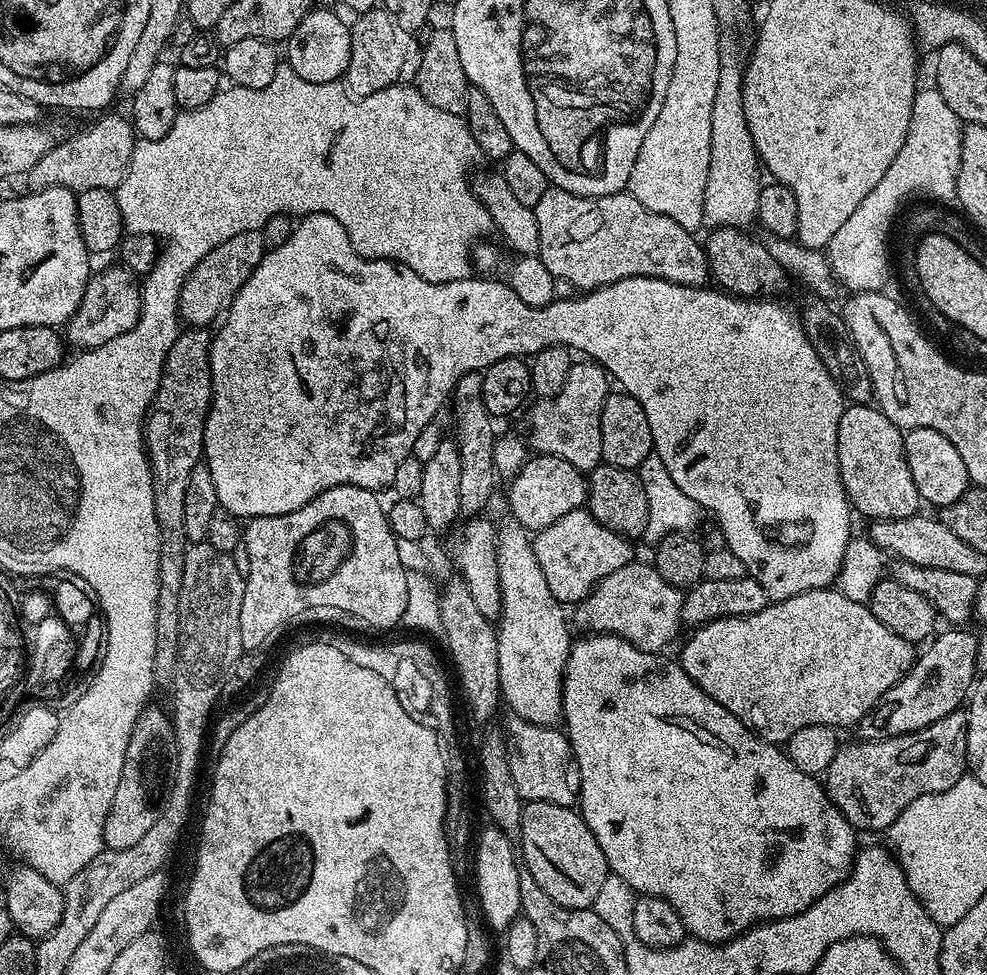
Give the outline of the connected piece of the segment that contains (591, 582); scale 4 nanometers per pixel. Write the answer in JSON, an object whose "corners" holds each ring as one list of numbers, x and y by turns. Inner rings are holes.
{"corners":[[584,508,570,510,570,514,562,514,558,522,546,526,541,532,535,533,532,550,534,558,538,558,538,566,542,566,542,574,546,574,546,586,565,606,575,606,584,600,602,578,614,574,614,570,622,570,622,566,633,563,632,548,627,539,612,532,606,526,602,526,592,517,591,512]]}

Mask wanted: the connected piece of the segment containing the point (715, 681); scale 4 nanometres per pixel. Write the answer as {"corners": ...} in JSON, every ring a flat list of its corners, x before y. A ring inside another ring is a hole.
{"corners":[[832,586,815,588,809,592,794,594,794,598,770,602,765,608,749,616,727,616,721,620,712,620,709,624,701,624,691,635,692,637,685,642,680,656,678,655,680,667,686,670,688,677,710,698,714,698,723,708,730,710,730,714,737,716,756,735,777,746,783,745,794,733,806,726,827,724,829,728,843,730,847,724,859,725,860,719,886,694,886,690,890,690,890,686,894,686,906,675,914,663,913,641,902,638,898,634,894,634,894,630,882,626,882,622,878,622,878,618,874,618,874,614,867,604,850,602,850,598,846,598,846,594,842,594]]}

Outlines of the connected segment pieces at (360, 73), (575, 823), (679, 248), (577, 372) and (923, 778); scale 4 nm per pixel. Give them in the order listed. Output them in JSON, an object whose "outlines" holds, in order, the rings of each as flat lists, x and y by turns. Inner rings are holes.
{"outlines":[[[382,8,363,12,351,23,351,58,344,84,351,95,369,96,391,85,411,83,421,64,422,44,411,31,400,28]],[[530,800,525,803,520,811,520,837,518,839,518,852,522,857,522,863,528,867,528,873,558,902,567,908,592,908,602,891,602,882,610,875,610,869,606,862,606,854,602,854,602,846,598,846,598,838,590,830,590,826,575,807,567,808,550,802,538,802]],[[549,187,534,209,540,239,539,258,556,278,566,278,576,290,604,288,635,276,649,276,685,284,691,288,707,285,710,280,708,258,701,241,672,218,654,214,638,202,631,192,615,192,605,196,575,196,561,188]],[[595,362,573,363,570,374,557,396,540,398,528,416,526,440,533,453,557,456,585,474,602,463,602,406,610,391,610,377]],[[957,710,946,714,946,718,938,718,925,728,916,732,907,732,901,736,891,736,885,740,857,739,857,744,841,743,836,749,827,772,823,773,822,783,834,806,852,823,853,828,864,832,880,832,887,830,896,821,898,814,914,802,914,798,922,798,922,794,934,794,942,790,950,790,954,782,966,772,966,726,967,711]]]}

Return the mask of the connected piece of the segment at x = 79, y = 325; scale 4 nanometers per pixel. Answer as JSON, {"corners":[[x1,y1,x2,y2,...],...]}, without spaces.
{"corners":[[104,268,93,271,82,294,82,302,66,325,66,340,76,350,97,348,122,334,140,321,140,290,142,284,129,268]]}

